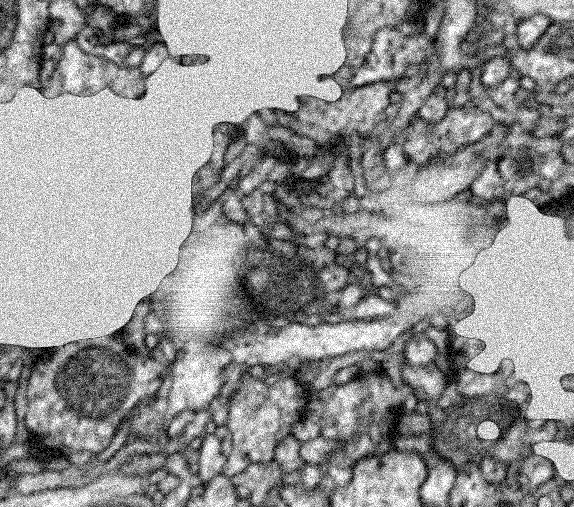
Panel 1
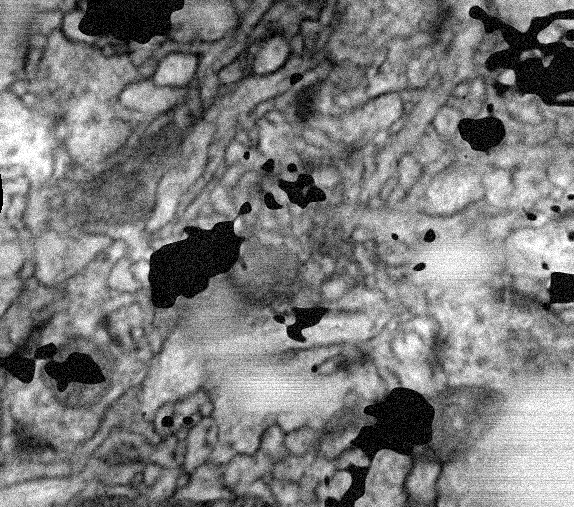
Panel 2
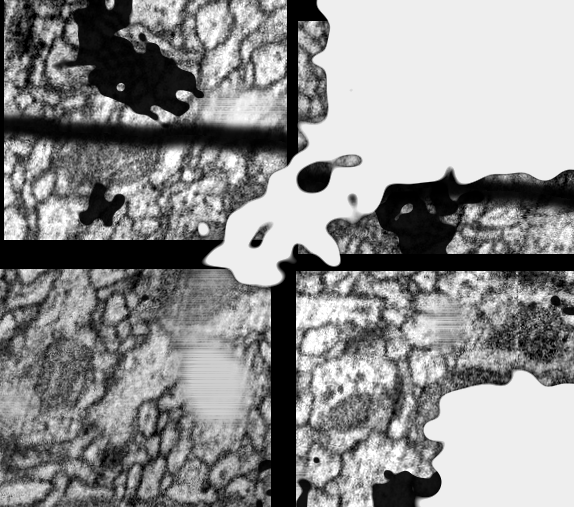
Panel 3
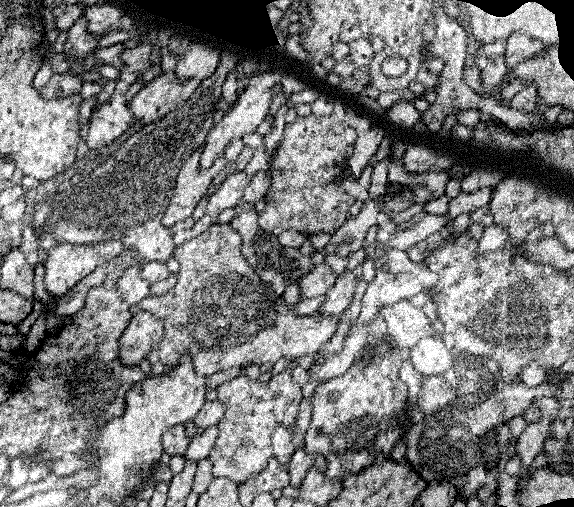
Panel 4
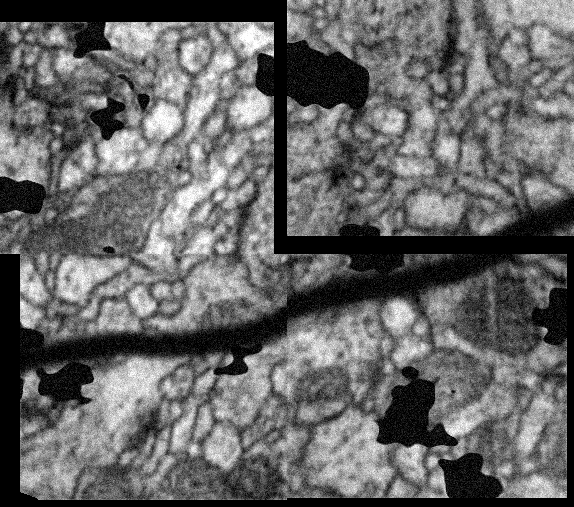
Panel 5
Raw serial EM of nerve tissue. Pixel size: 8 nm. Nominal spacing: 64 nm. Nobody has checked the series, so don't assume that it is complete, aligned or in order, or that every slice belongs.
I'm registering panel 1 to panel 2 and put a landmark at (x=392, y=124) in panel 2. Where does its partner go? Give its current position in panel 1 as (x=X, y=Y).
(x=378, y=114)

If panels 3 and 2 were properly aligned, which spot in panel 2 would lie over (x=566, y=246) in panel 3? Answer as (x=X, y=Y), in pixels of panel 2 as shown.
(x=554, y=264)

